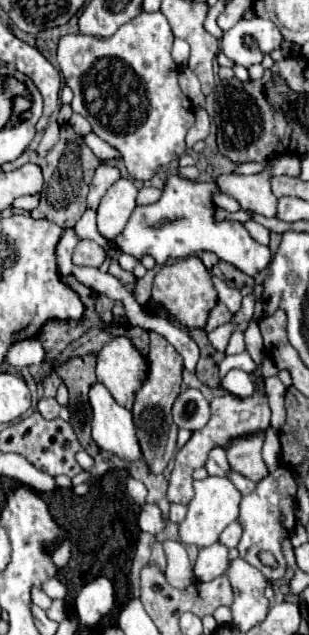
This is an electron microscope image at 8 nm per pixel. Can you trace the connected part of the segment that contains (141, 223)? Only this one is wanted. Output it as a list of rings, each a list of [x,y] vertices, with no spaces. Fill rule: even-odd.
[[[169,175],[161,199],[151,205],[135,207],[125,229],[113,239],[113,245],[137,259],[141,259],[143,255],[151,255],[157,261],[157,265],[163,265],[169,259],[183,259],[197,255],[201,251],[211,251],[221,261],[231,263],[239,267],[245,275],[255,277],[271,261],[271,251],[269,247],[259,245],[249,235],[243,223],[215,219],[215,193],[221,193],[215,179],[201,183],[181,175]]]

